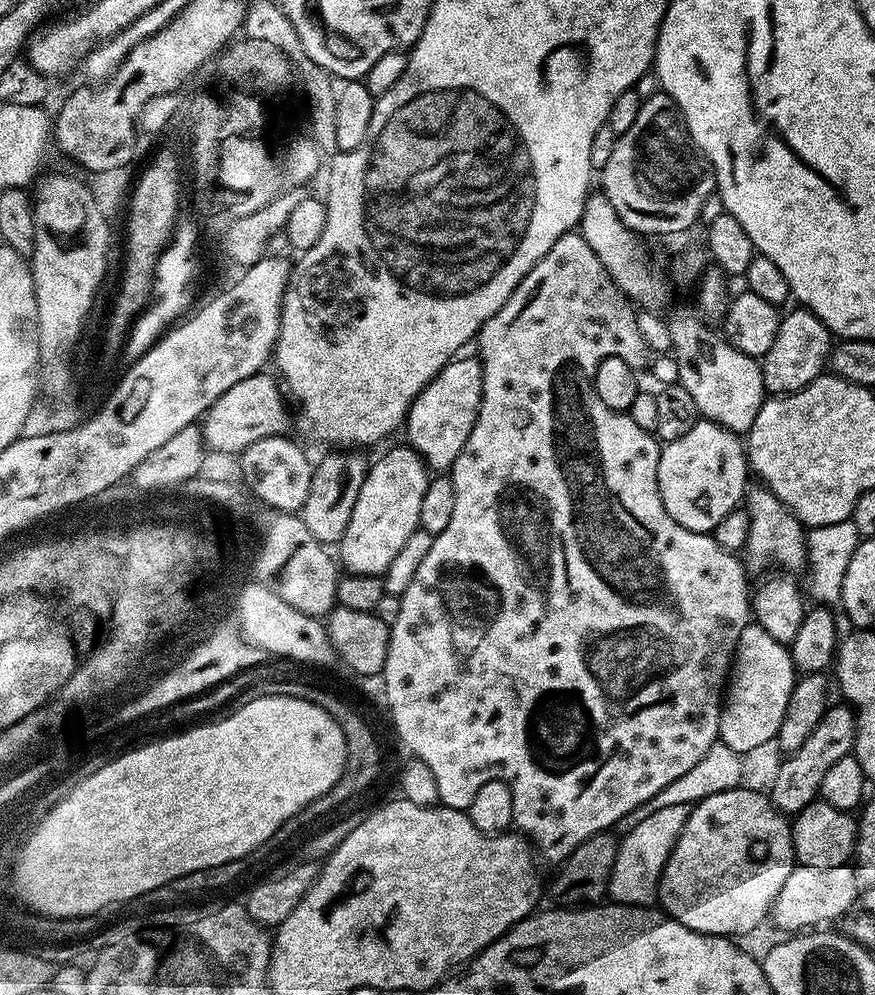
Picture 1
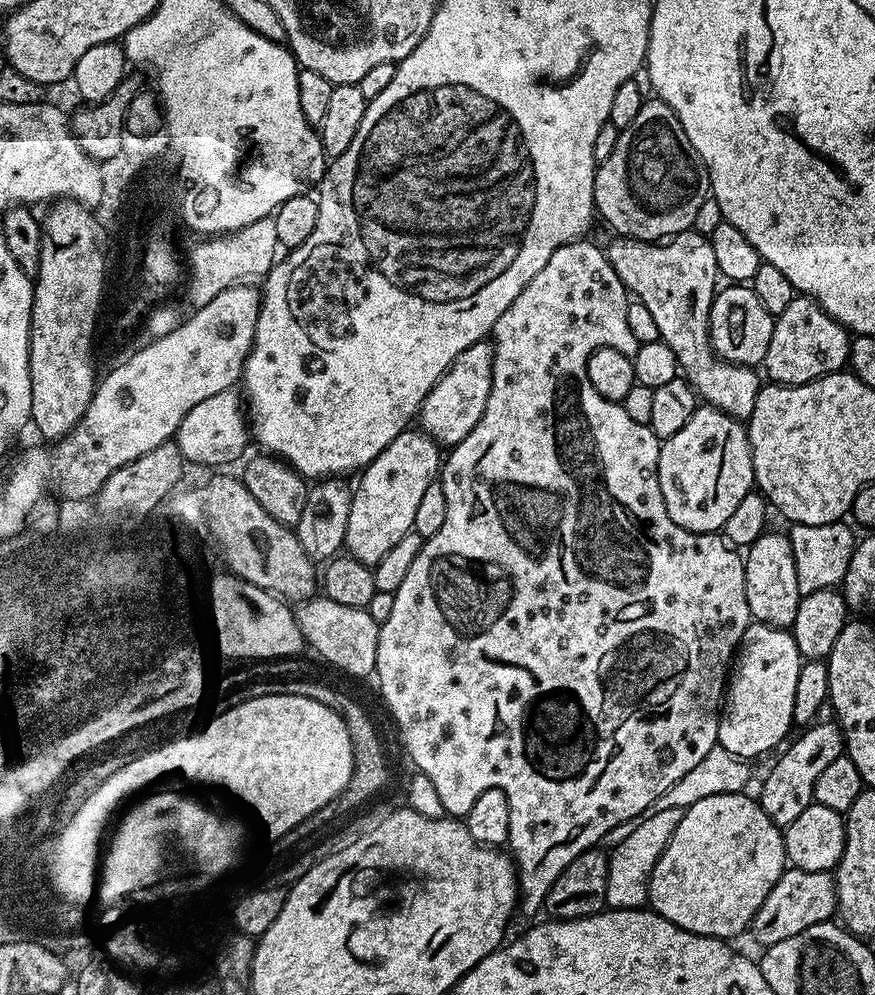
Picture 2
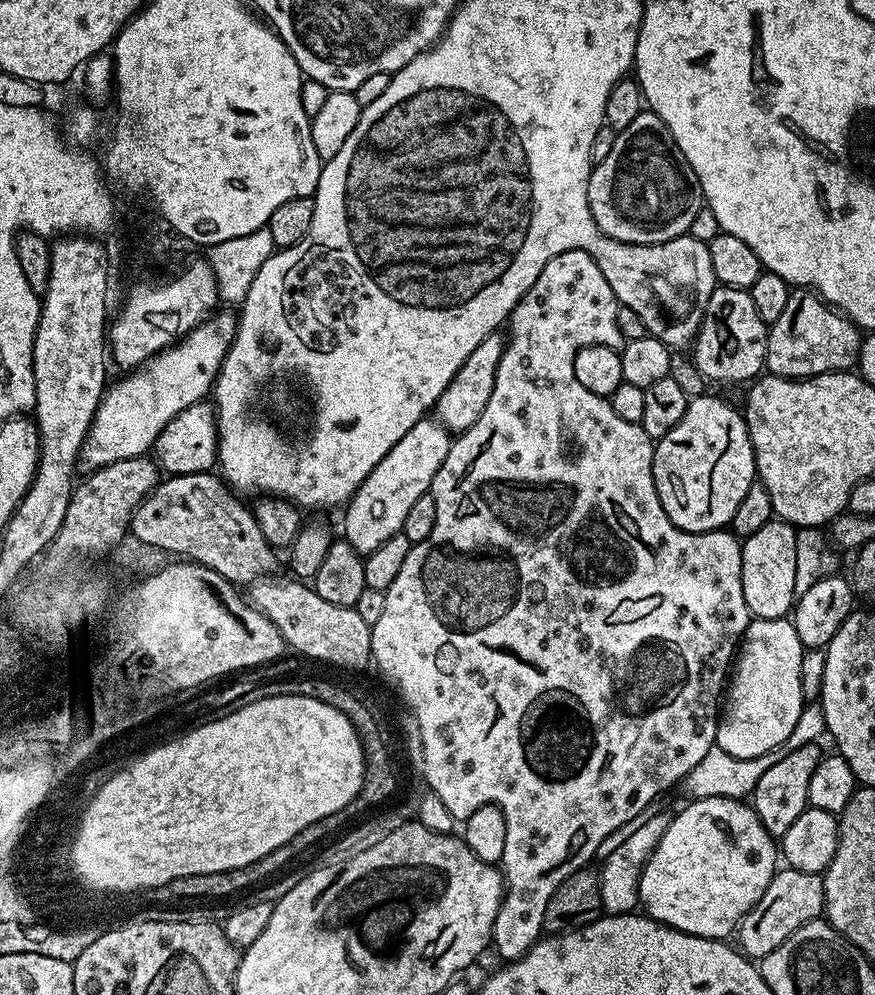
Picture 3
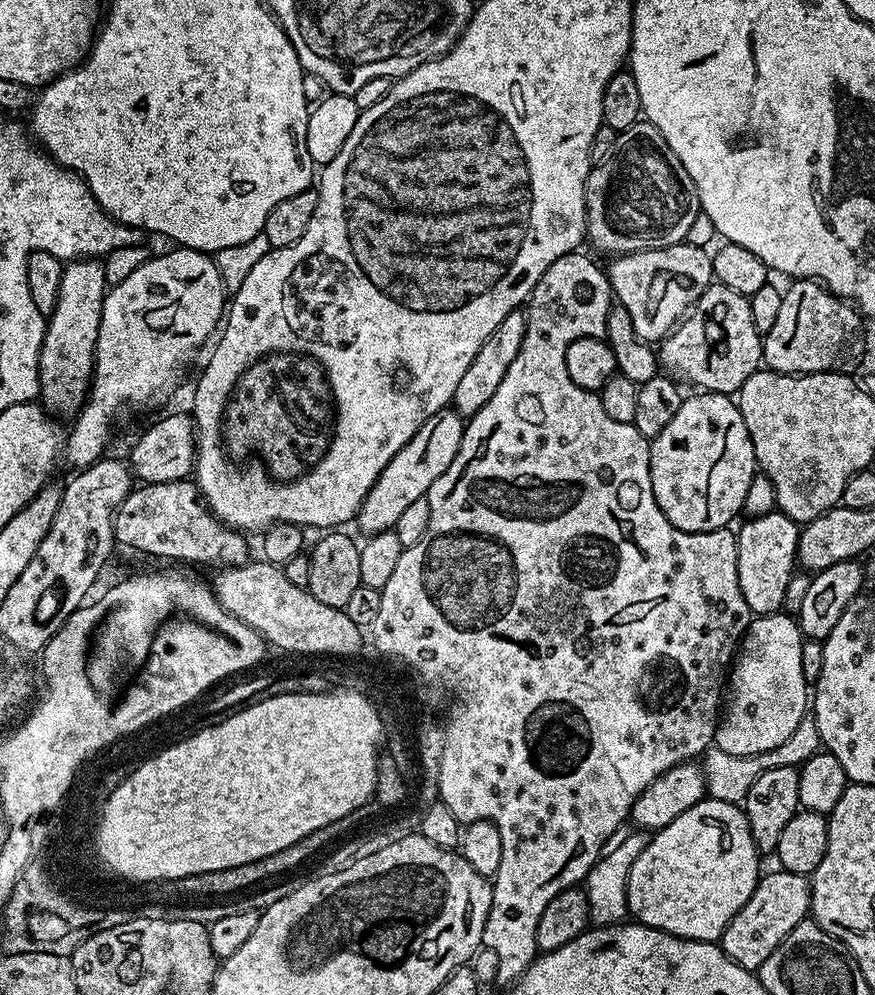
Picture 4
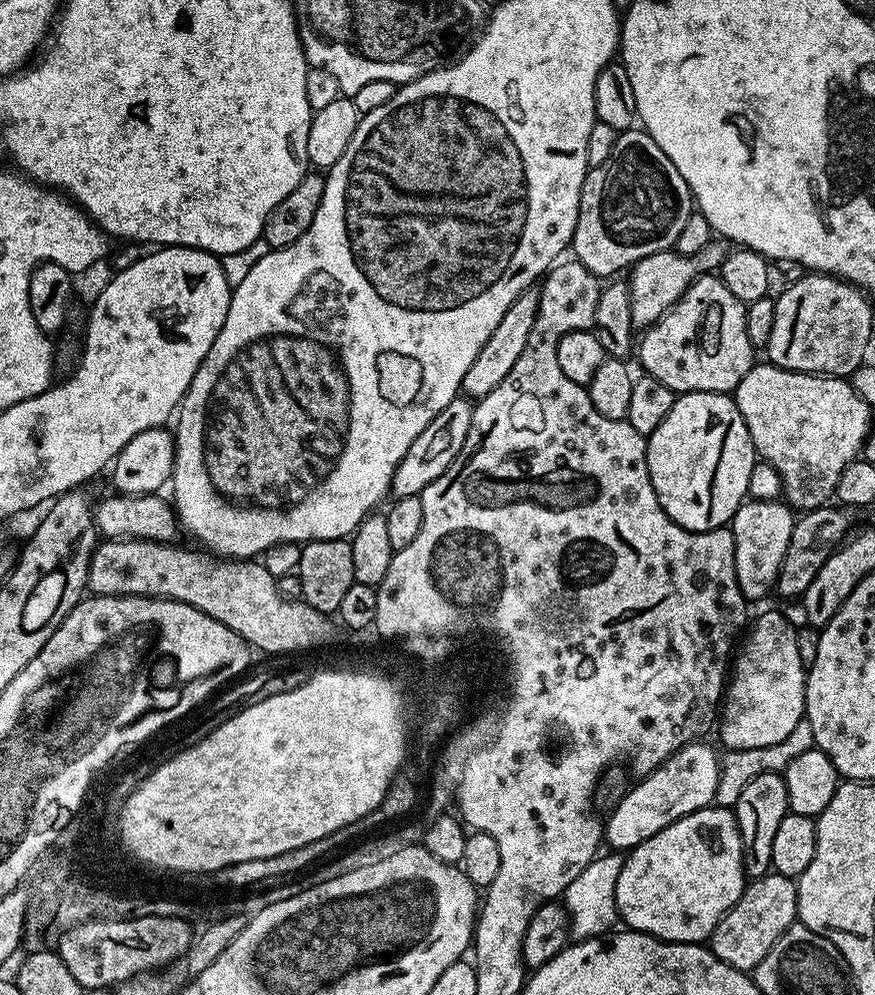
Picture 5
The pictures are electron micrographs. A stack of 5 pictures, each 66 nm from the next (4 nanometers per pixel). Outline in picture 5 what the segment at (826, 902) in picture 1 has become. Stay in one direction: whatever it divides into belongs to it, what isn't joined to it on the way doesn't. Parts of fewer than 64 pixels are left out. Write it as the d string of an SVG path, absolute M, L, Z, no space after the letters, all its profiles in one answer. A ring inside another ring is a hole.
M769 874L753 879L712 931L712 953L739 972L751 973L760 965L762 958L770 954L774 942L778 942L778 938L782 938L785 930L797 920L796 880L793 877Z

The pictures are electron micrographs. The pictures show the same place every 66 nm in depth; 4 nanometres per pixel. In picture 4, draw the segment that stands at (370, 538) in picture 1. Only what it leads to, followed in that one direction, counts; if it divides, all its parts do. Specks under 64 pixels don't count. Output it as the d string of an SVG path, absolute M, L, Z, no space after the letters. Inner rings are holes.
M455 410L435 412L420 427L418 434L414 434L414 438L410 438L410 442L406 442L406 446L402 446L402 450L398 450L394 458L390 458L386 470L382 470L378 482L374 484L356 513L355 523L360 524L364 534L373 536L379 532L393 531L398 518L402 518L402 513L406 511L406 506L427 496L433 482L442 474L446 474L450 462L454 462L458 446L464 437L465 423L465 417Z

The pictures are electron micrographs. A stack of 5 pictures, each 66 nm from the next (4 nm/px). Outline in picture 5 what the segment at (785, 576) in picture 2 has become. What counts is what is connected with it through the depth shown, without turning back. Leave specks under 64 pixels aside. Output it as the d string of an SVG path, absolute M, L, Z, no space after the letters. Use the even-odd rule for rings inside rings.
M748 498L732 515L730 531L734 538L734 570L745 601L760 600L775 589L782 570L782 558L786 558L786 546L790 546L790 530L794 530L795 525L793 509L780 500Z

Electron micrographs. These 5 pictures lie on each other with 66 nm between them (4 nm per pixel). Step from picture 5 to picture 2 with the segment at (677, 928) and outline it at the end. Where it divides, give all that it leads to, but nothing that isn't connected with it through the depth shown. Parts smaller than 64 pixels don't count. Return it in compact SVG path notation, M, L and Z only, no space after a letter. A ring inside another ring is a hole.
M743 791L714 794L713 797L702 798L701 801L694 802L693 805L684 809L684 817L682 818L682 822L678 822L678 830L674 830L674 834L662 854L662 858L658 858L658 862L650 874L648 904L651 911L658 913L659 916L666 918L670 922L674 922L674 926L678 926L682 930L693 932L699 936L732 938L728 936L736 936L743 928L745 931L751 925L754 914L758 914L762 902L766 902L766 894L770 894L770 890L774 890L774 882L778 882L778 878L786 871L786 857L784 854L784 833L782 829L770 819L766 814L766 810L762 810L759 799L752 797L751 800L746 795Z

